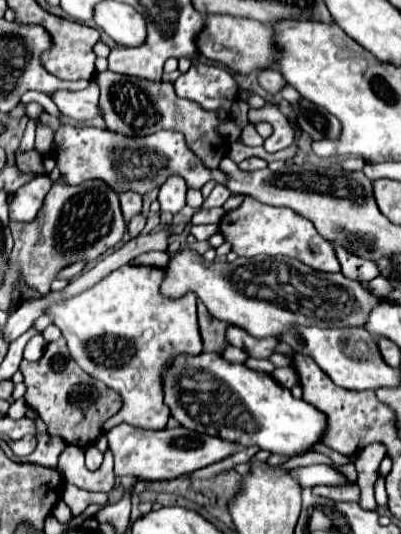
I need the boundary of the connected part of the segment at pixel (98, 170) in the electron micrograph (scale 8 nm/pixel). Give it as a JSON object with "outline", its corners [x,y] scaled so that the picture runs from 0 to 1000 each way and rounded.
{"outline":[[[155,236],[140,251],[140,266],[155,273],[155,285],[140,288],[140,307],[175,345],[204,345],[224,333],[244,333],[279,348],[294,363],[314,356],[364,363],[369,356],[399,348],[424,326],[449,326],[469,352],[504,352],[524,337],[549,345],[569,341],[564,322],[509,311],[509,303],[469,277],[464,258],[449,247],[404,243],[364,258],[314,258],[259,240]]]}

